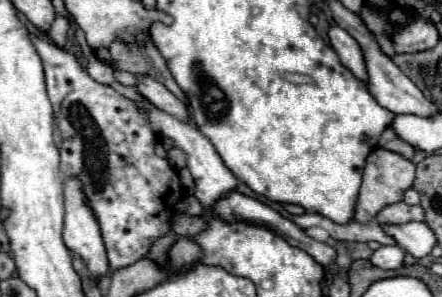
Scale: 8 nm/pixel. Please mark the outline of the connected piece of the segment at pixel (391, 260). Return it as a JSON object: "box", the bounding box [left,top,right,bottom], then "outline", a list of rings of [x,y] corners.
{"box":[370,245,404,269],"outline":[[[386,245],[386,247],[380,247],[378,251],[374,251],[370,261],[372,261],[372,265],[376,265],[380,269],[398,269],[398,267],[402,267],[404,251],[398,245]]]}

